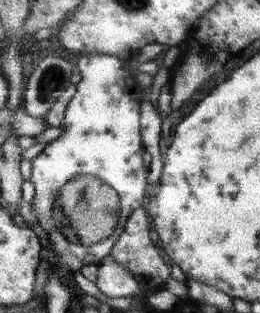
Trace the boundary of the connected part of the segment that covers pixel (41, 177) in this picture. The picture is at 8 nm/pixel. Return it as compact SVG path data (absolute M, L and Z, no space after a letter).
M84 54L78 60L75 71L82 75L81 81L76 85L76 93L69 101L61 127L63 132L59 138L55 141L51 141L45 145L42 152L38 153L30 162L31 168L31 182L35 188L34 198L32 204L35 204L35 216L39 220L40 226L44 229L49 236L49 246L51 249L48 251L46 260L49 263L49 273L57 274L61 278L67 278L65 282L72 282L74 284L73 272L79 270L84 265L96 264L97 266L103 261L105 256L108 256L112 252L112 247L119 240L119 236L125 227L125 222L128 217L137 208L144 206L146 202L146 195L149 191L150 182L148 178L148 167L144 165L142 161L142 154L144 154L145 148L141 141L140 130L140 105L142 97L142 87L137 82L137 74L134 71L130 61L120 60L117 56L110 56L109 54Z

